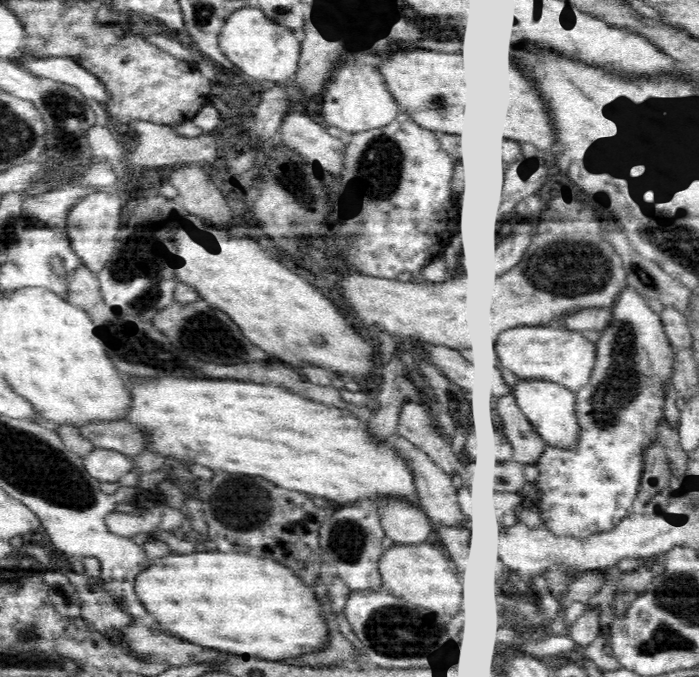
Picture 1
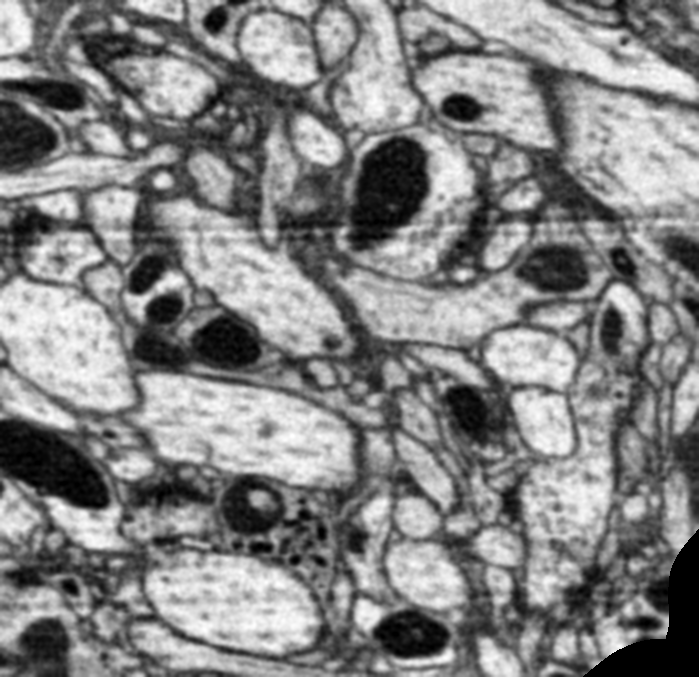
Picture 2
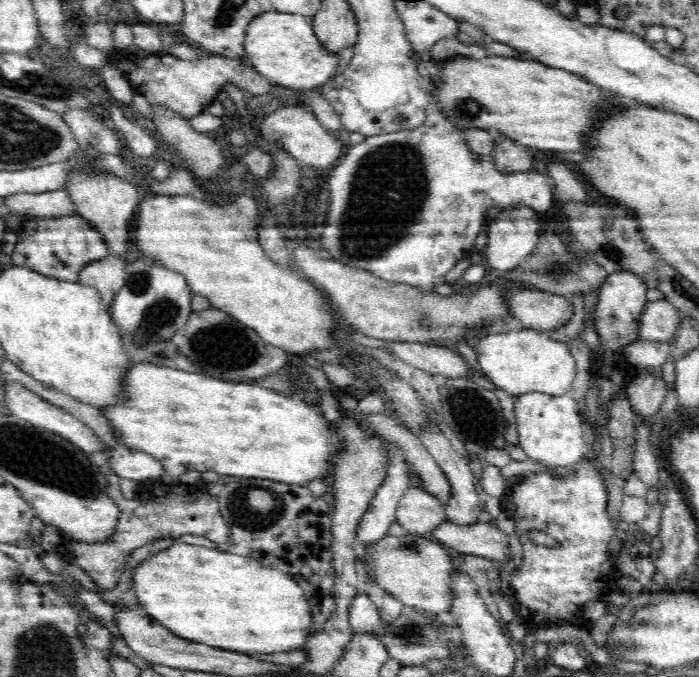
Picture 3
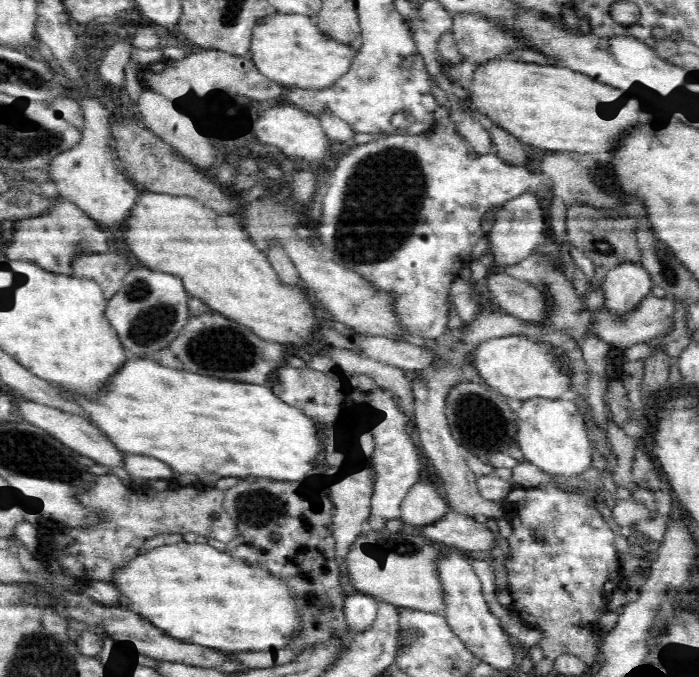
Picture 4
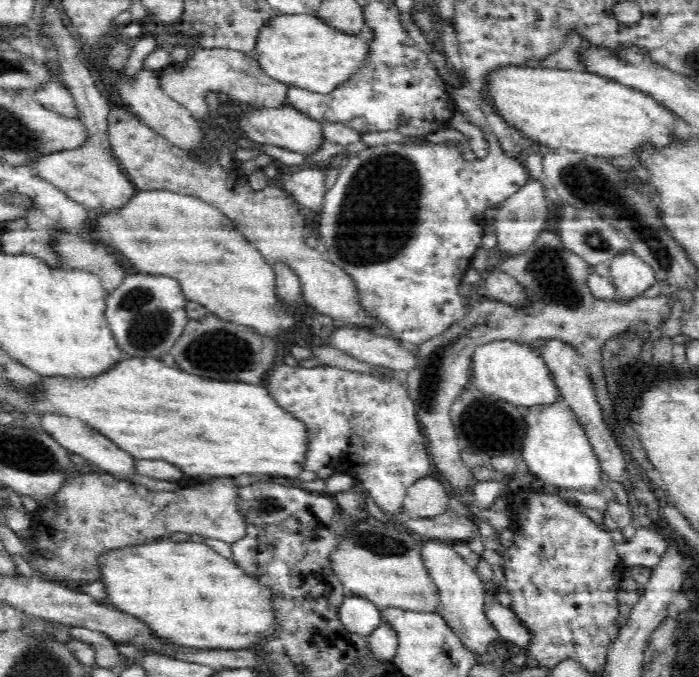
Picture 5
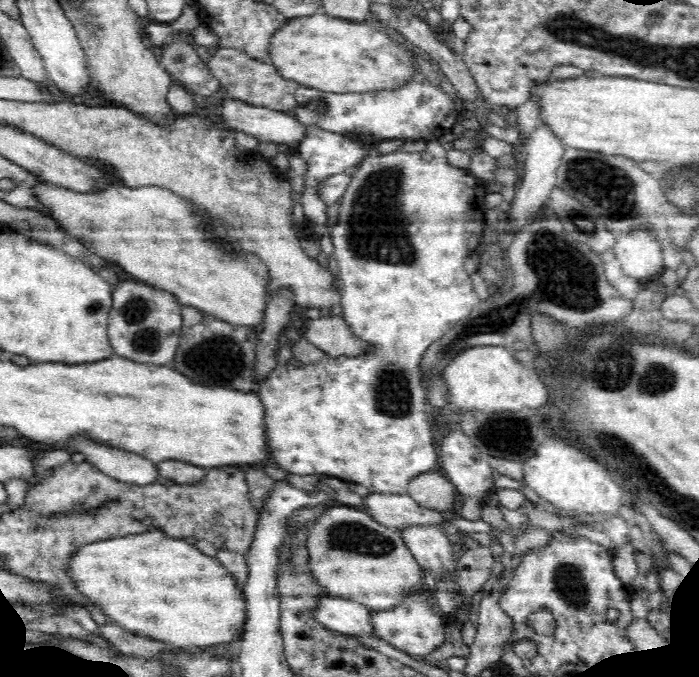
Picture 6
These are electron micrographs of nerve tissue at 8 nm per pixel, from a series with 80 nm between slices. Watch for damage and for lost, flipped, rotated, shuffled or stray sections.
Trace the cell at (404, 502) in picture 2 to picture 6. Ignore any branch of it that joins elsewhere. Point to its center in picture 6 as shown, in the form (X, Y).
(434, 490)

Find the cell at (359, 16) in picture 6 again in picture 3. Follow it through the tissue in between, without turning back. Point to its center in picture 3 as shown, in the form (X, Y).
(335, 26)

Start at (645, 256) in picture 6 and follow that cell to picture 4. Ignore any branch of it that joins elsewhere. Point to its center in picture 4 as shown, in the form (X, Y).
(625, 287)

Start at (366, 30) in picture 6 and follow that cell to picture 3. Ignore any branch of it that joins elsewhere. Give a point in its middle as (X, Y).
(282, 47)

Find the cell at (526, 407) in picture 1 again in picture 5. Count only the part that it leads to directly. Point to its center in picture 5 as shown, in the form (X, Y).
(555, 446)

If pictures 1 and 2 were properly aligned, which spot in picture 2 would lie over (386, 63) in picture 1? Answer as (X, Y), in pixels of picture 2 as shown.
(405, 64)

